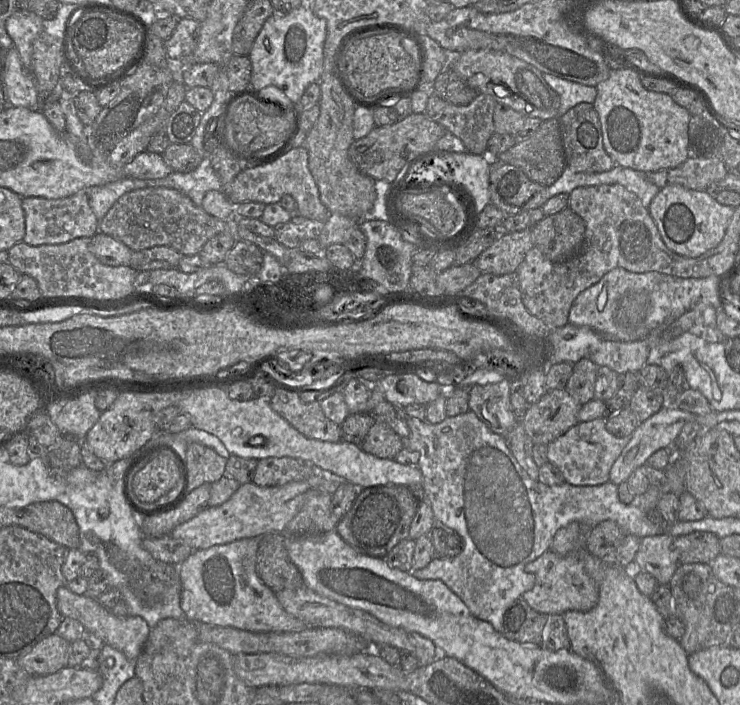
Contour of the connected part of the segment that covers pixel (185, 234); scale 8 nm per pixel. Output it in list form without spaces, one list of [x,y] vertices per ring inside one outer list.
[[[151,187],[123,194],[98,221],[98,232],[124,243],[132,251],[168,246],[184,256],[194,256],[199,254],[209,239],[222,232],[229,232],[229,226],[195,205],[182,192]]]

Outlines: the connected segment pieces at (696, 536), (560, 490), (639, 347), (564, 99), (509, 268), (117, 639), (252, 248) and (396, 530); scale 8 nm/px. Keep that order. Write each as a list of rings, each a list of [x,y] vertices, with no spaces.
[[[695,531],[674,537],[672,550],[679,564],[708,564],[721,553],[720,538],[711,532]]]
[[[471,410],[456,416],[446,417],[438,424],[430,424],[426,420],[419,420],[414,417],[408,417],[407,424],[410,434],[406,439],[402,439],[403,447],[405,446],[408,449],[417,451],[420,454],[418,468],[422,472],[422,499],[425,499],[430,503],[435,518],[442,522],[446,527],[455,530],[464,541],[464,548],[458,555],[449,558],[434,558],[426,567],[413,570],[412,575],[420,580],[443,581],[457,596],[460,597],[473,616],[480,620],[489,622],[497,632],[502,633],[502,618],[505,609],[513,601],[520,599],[523,593],[532,589],[535,584],[534,574],[525,572],[526,564],[537,559],[551,547],[553,537],[560,528],[567,526],[571,522],[578,522],[583,527],[589,527],[590,531],[597,524],[605,520],[611,520],[621,528],[625,535],[635,535],[639,538],[643,538],[664,533],[662,529],[654,525],[648,519],[646,513],[644,513],[637,505],[622,503],[618,497],[618,485],[611,481],[593,486],[576,486],[567,482],[559,485],[548,486],[539,482],[538,480],[533,480],[519,465],[511,453],[507,440],[500,434],[493,432]]]
[[[603,338],[588,358],[598,367],[606,366],[620,374],[640,371],[647,364],[649,352],[649,342],[646,339],[622,342]]]
[[[542,73],[542,77],[560,97],[560,107],[556,118],[563,116],[579,103],[593,104],[596,99],[596,87],[565,80],[547,73]]]
[[[531,228],[502,235],[472,263],[481,273],[505,275],[516,272],[534,246]]]
[[[66,585],[57,590],[57,607],[63,617],[78,620],[84,626],[86,633],[89,633],[87,635],[119,650],[129,660],[136,660],[150,632],[150,627],[142,617],[131,615],[118,617],[102,607],[97,599],[75,594]]]
[[[237,241],[229,250],[224,264],[232,272],[244,276],[255,276],[263,264],[264,252],[250,242]]]
[[[384,484],[359,488],[350,510],[335,531],[357,552],[384,558],[401,540],[409,537],[410,526],[419,505],[419,493],[405,485]]]

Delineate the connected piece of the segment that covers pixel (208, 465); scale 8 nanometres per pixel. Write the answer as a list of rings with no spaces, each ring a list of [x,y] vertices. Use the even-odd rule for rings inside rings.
[[[199,443],[187,445],[185,469],[187,492],[205,484],[213,484],[225,475],[228,458],[220,456],[214,449]]]

